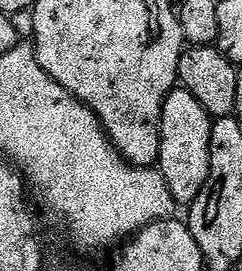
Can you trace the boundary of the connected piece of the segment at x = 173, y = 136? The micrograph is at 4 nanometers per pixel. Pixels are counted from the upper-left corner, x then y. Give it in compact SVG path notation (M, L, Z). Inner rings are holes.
M175 88L167 96L163 104L161 113L161 157L159 159L159 169L163 180L167 180L167 188L171 188L171 196L177 201L178 207L185 208L196 200L199 192L207 184L207 176L211 168L211 128L214 119L210 118L209 113L183 88Z

